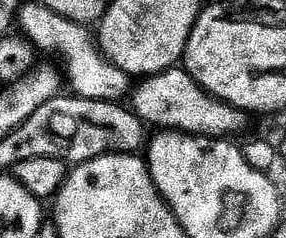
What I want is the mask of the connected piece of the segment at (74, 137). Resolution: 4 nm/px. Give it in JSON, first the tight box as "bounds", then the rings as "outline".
{"bounds":[32,97,146,165],"outline":[[[76,97],[72,103],[64,103],[64,107],[56,107],[56,115],[38,115],[33,110],[32,127],[36,123],[52,123],[52,127],[60,127],[60,135],[68,139],[68,147],[76,147],[72,155],[76,155],[76,165],[89,163],[92,159],[97,159],[103,155],[130,155],[139,152],[145,146],[144,130],[146,124],[144,120],[137,117],[135,111],[116,101],[103,103],[100,99],[83,99]]]}

